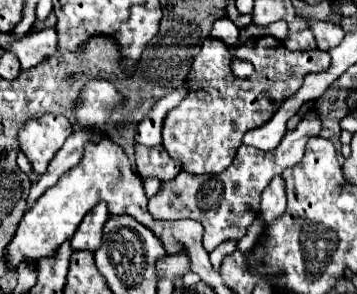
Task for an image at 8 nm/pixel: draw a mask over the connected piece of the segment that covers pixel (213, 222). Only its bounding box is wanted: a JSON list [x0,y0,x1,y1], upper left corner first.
[148,107,320,253]

